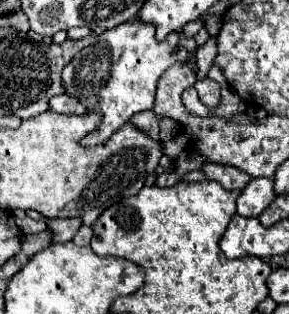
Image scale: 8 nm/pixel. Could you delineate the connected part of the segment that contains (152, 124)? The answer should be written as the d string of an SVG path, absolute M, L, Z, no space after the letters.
M153 109L143 111L143 113L135 113L135 117L131 117L131 123L139 125L139 129L149 133L153 139L159 139L159 117Z

